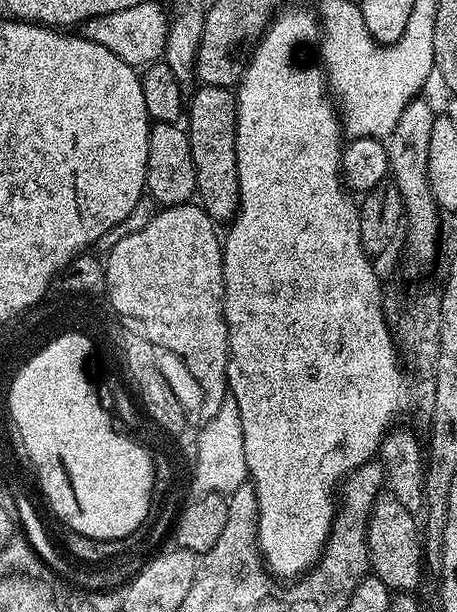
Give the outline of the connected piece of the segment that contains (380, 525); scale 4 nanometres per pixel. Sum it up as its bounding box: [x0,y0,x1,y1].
[368,493,422,593]

